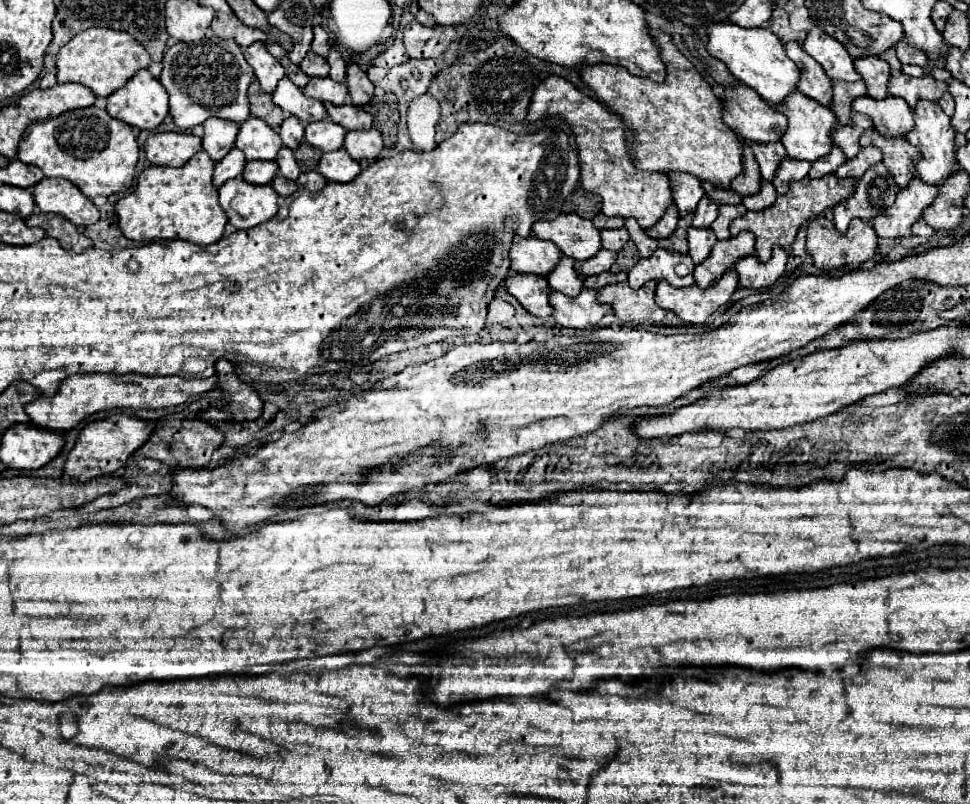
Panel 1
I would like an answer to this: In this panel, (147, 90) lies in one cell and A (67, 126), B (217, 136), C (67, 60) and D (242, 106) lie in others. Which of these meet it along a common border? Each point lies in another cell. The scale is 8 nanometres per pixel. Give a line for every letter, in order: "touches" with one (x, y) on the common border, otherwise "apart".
A: touches (119, 120)
B: apart
C: touches (126, 82)
D: touches (167, 94)

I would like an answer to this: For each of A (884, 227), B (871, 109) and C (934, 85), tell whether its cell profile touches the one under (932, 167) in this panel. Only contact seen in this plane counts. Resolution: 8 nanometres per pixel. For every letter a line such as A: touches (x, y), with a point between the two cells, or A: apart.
A: touches (925, 181)
B: touches (913, 122)
C: touches (923, 99)

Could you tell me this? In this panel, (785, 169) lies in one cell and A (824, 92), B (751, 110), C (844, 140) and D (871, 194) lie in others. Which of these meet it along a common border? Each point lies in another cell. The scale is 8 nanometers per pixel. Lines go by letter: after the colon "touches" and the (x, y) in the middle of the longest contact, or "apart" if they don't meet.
A: apart
B: apart
C: apart
D: apart

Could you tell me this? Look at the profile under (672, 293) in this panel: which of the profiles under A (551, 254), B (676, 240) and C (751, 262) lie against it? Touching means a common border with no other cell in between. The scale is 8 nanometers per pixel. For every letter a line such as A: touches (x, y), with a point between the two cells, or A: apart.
A: apart
B: apart
C: touches (737, 275)

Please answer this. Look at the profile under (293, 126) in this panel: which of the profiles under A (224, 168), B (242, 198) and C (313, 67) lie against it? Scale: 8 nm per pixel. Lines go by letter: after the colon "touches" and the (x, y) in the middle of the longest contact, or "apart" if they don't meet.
A: apart
B: apart
C: apart

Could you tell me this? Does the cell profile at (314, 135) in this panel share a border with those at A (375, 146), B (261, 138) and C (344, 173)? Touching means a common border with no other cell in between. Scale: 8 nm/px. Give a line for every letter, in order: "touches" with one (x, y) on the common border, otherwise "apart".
A: touches (343, 139)
B: apart
C: touches (334, 150)

